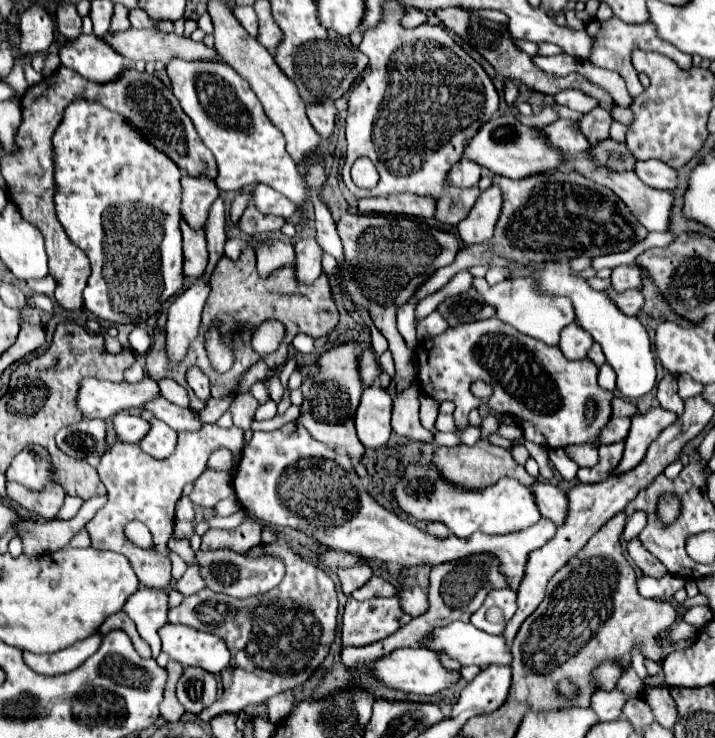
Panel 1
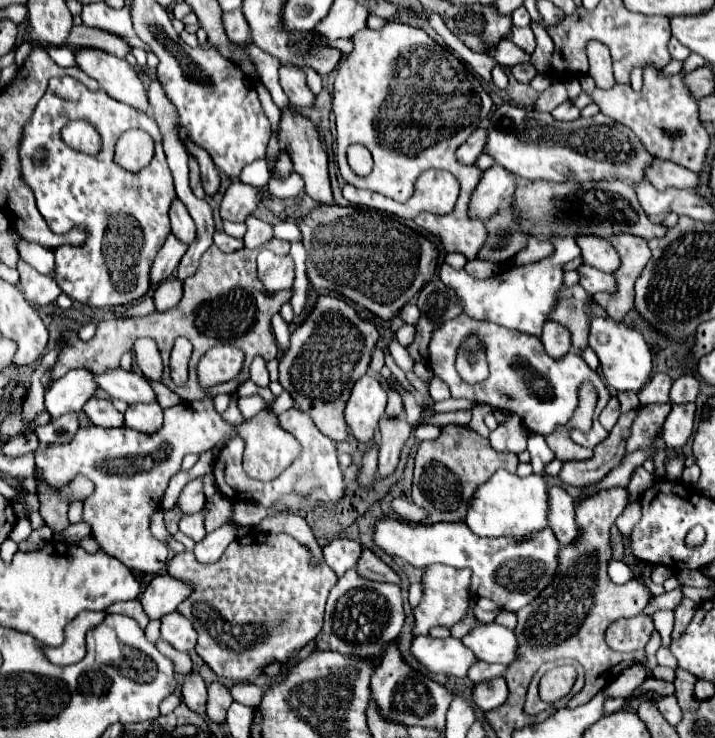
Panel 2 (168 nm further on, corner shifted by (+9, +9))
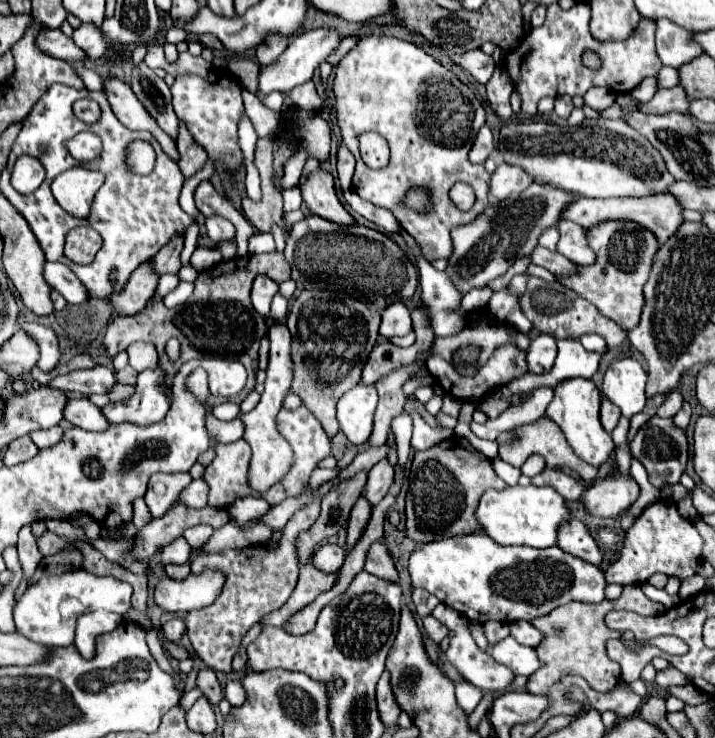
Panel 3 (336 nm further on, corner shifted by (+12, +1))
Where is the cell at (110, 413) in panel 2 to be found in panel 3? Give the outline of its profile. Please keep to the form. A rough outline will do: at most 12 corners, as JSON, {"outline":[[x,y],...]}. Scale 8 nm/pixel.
{"outline":[[86,397],[68,399],[64,419],[88,431],[106,431],[102,411]]}

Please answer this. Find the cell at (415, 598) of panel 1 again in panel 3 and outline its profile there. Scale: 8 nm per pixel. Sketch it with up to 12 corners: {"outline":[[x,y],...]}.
{"outline":[[424,589],[412,591],[416,611],[420,617],[430,615],[440,603]]}

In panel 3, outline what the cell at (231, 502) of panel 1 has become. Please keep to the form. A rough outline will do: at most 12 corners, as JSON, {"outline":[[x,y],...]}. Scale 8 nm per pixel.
{"outline":[[178,537],[162,549],[162,565],[184,565],[190,545]]}

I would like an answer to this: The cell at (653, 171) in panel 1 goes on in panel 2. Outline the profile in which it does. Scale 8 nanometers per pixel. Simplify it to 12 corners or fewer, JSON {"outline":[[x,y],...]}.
{"outline":[[655,159],[645,177],[657,187],[693,189],[697,173]]}

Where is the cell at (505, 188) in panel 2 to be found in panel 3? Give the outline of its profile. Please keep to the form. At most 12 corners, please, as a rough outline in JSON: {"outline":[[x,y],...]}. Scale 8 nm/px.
{"outline":[[502,163],[492,175],[492,197],[520,195],[534,179]]}

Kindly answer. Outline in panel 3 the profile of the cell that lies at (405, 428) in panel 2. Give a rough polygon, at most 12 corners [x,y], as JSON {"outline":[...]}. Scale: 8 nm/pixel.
{"outline":[[384,459],[368,471],[364,499],[374,507],[384,499],[394,469]]}

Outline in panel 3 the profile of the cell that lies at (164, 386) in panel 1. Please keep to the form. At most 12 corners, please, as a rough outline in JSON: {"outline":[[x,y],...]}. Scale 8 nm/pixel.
{"outline":[[134,343],[128,349],[130,365],[140,373],[158,361],[150,343]]}

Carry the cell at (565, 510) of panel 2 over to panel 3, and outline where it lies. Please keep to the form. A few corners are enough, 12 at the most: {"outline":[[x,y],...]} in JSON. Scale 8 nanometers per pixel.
{"outline":[[578,519],[560,527],[558,545],[592,565],[602,551]]}

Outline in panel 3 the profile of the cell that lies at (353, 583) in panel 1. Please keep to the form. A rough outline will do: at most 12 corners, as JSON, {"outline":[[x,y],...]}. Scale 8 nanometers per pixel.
{"outline":[[334,543],[318,547],[312,565],[326,573],[344,563],[344,549]]}

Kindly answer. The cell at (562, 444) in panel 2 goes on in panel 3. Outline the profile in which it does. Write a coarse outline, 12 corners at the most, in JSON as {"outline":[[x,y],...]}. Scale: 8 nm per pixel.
{"outline":[[552,419],[512,429],[498,457],[521,468],[530,455],[550,469],[568,467],[584,481],[596,467],[568,447]]}

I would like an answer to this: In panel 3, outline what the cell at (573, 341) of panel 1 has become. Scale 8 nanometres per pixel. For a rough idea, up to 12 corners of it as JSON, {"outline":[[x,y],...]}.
{"outline":[[540,335],[526,349],[528,371],[542,375],[556,361],[556,341]]}

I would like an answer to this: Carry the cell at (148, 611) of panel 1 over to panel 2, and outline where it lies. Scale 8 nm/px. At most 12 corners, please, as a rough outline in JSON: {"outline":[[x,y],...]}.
{"outline":[[155,575],[139,601],[149,621],[175,611],[191,585]]}

